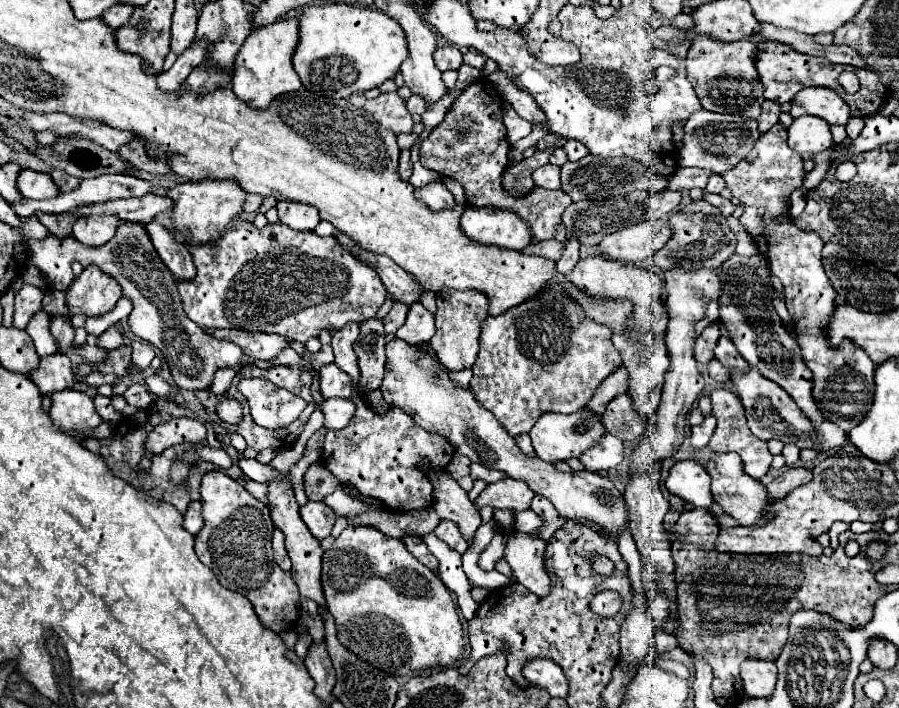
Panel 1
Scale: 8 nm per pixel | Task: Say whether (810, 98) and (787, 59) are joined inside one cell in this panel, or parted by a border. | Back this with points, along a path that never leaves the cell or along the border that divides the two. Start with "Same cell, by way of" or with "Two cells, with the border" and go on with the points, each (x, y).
Two cells, with the border (791, 101), (804, 88), (828, 87), (835, 90), (845, 100), (845, 103), (850, 104)

